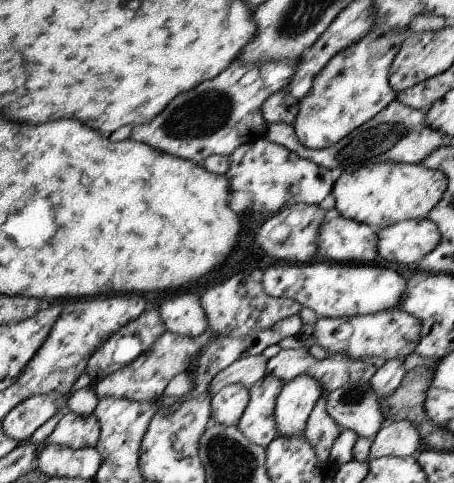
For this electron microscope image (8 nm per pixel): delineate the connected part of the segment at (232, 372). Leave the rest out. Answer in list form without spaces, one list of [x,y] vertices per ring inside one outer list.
[[[262,354],[235,360],[211,380],[208,394],[213,397],[221,388],[236,383],[249,389],[267,374],[268,361]]]

